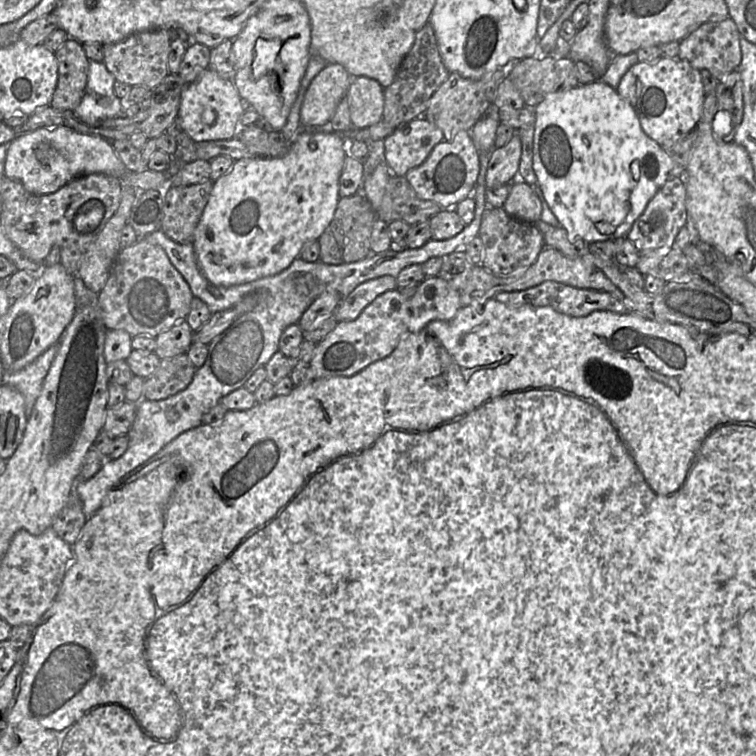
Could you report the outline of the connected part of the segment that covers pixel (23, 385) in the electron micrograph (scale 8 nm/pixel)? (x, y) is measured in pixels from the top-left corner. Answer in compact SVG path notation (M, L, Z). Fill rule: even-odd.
M59 342L50 346L44 353L23 369L15 372L4 370L3 384L13 387L24 397L27 421L42 391L44 380L58 349Z

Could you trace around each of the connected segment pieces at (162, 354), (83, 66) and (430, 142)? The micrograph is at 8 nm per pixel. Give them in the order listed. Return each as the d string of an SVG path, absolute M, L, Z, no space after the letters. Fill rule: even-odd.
M182 320L156 337L156 348L153 352L160 359L186 354L193 343L193 333L187 321Z
M68 38L54 53L58 63L58 82L50 106L74 110L85 93L89 59L81 42Z
M424 117L413 119L396 128L391 135L384 139L385 159L392 175L405 176L409 170L421 165L428 158L435 145L443 140L442 130Z

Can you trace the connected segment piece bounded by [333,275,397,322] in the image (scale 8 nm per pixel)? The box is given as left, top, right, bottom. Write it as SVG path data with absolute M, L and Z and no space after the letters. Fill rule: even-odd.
M385 275L356 287L334 311L338 322L353 321L381 294L397 289L396 278Z

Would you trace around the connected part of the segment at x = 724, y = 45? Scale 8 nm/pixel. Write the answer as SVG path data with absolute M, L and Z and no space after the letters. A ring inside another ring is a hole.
M730 17L722 21L708 21L680 41L678 56L680 59L689 61L694 68L706 69L716 79L723 79L729 73L736 71L741 62L740 38L738 27Z

